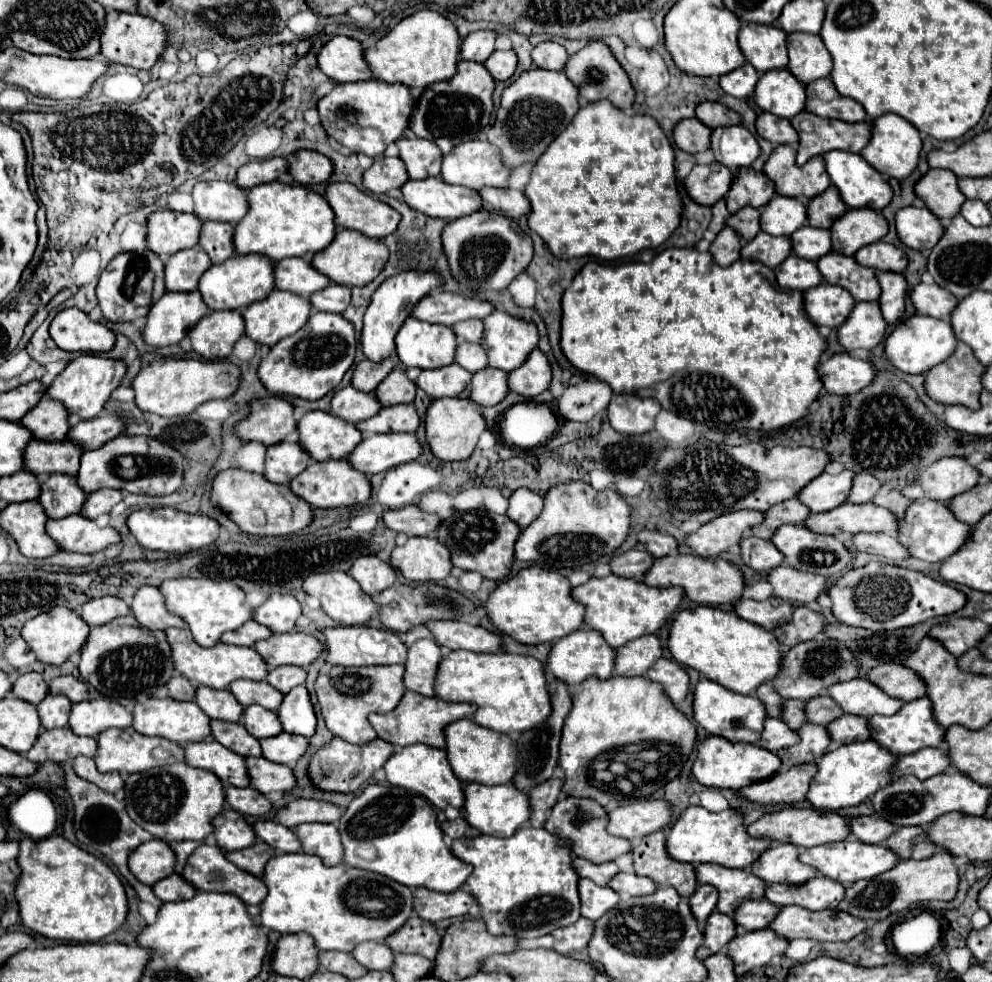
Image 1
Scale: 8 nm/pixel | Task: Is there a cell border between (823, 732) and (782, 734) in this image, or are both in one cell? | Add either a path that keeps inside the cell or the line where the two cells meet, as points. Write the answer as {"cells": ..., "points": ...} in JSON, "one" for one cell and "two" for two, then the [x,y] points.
{"cells":"two","points":[[777,752],[779,749],[797,745],[800,741],[797,730]]}

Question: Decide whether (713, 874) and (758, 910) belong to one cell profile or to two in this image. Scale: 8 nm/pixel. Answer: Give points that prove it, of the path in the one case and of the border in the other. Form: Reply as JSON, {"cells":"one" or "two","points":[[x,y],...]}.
{"cells":"two","points":[[734,916],[734,912],[739,908],[739,905],[741,905],[741,903],[744,903],[748,900],[761,900],[765,898]]}

